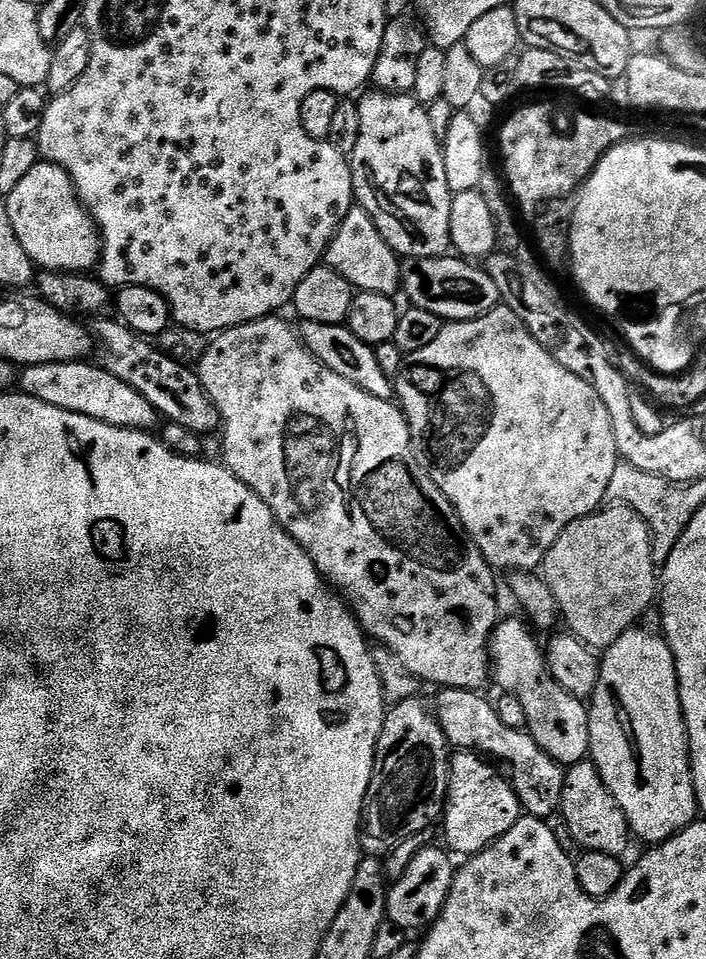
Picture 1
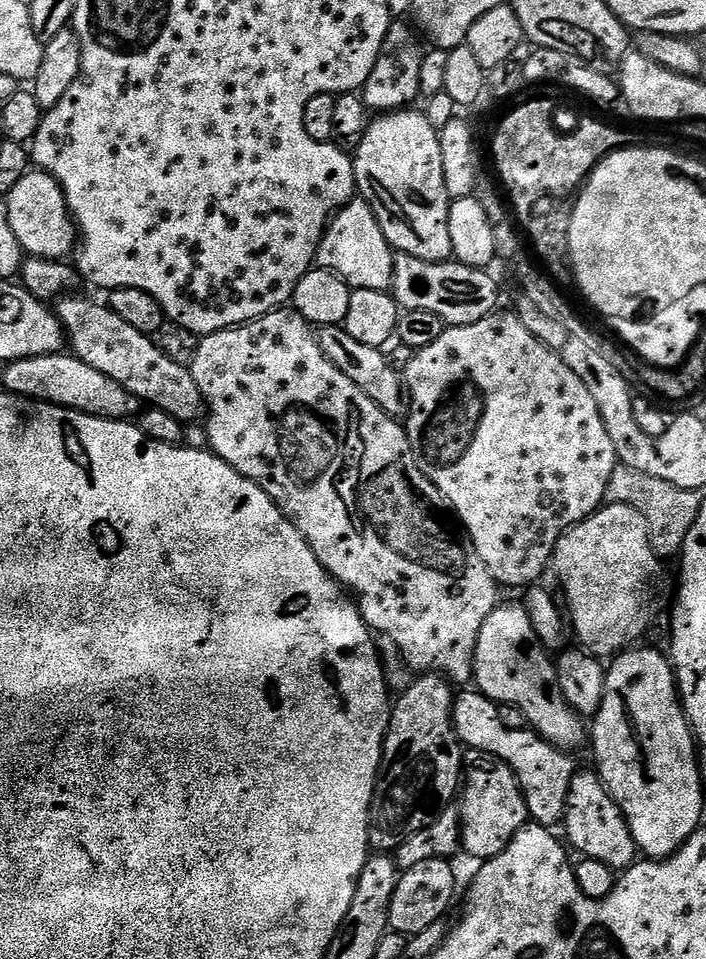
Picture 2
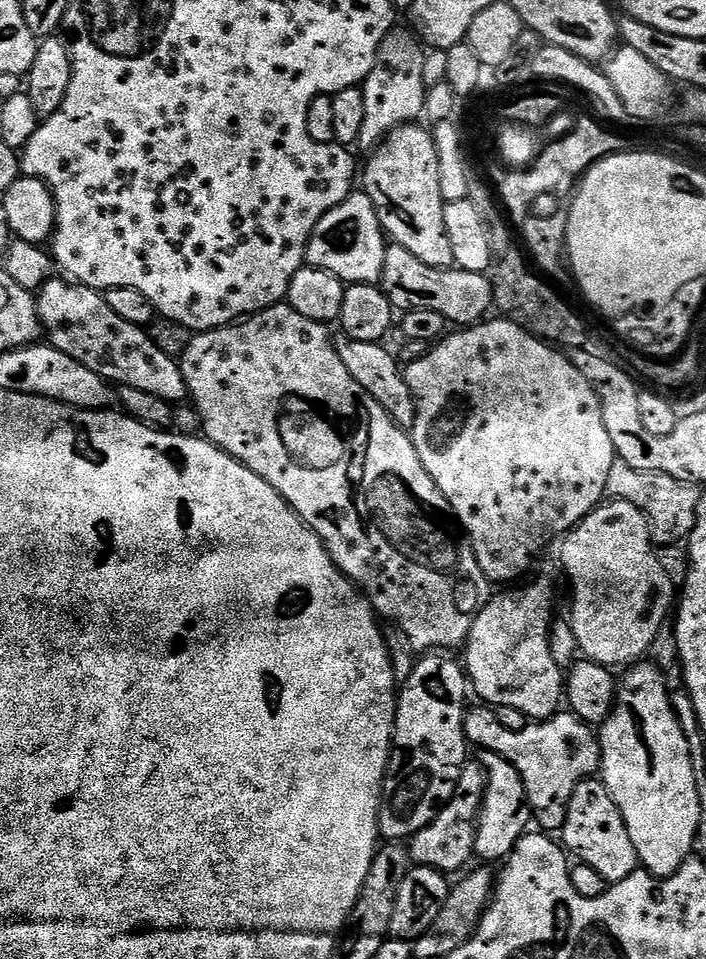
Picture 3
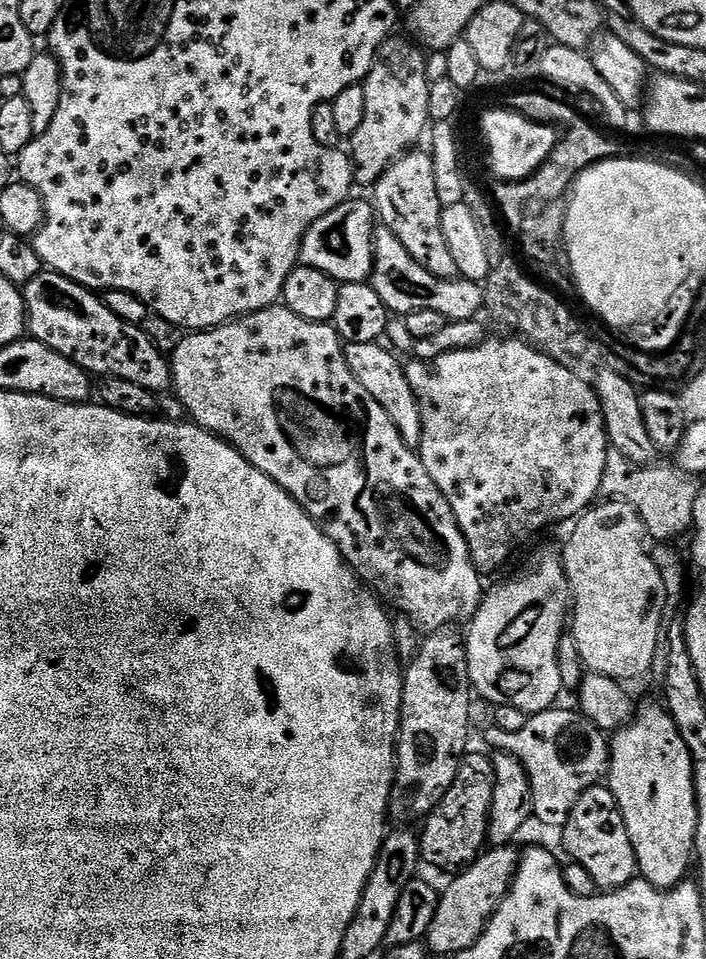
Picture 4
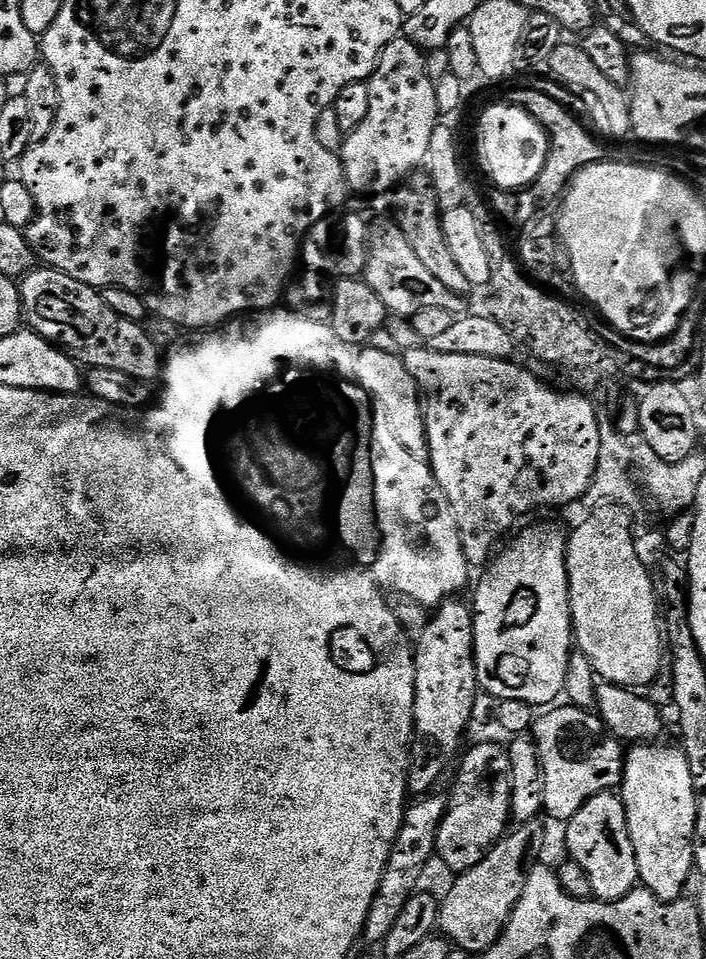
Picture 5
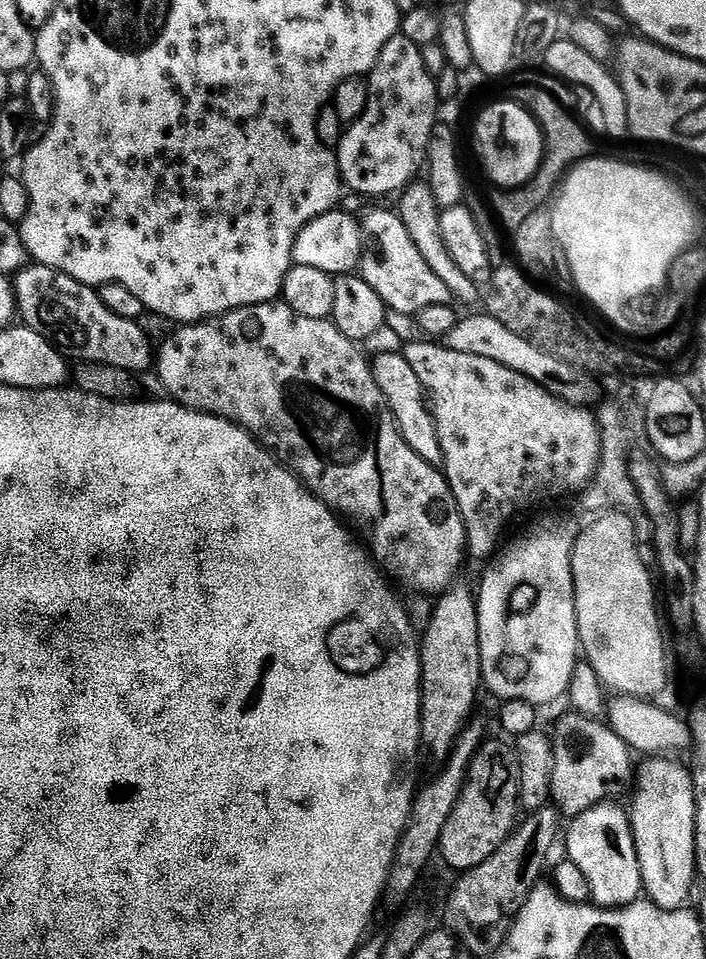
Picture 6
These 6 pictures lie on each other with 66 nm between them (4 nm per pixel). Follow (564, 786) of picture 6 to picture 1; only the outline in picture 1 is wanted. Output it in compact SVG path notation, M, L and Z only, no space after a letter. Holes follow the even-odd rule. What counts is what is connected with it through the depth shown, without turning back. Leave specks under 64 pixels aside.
M445 688L439 694L440 701L434 704L434 715L449 745L462 752L483 754L493 761L501 760L512 771L511 785L520 800L521 809L527 815L537 816L539 820L548 820L552 815L555 817L562 798L565 769L542 751L526 730L506 726L502 718L498 718L493 701L480 696L484 694L479 691Z

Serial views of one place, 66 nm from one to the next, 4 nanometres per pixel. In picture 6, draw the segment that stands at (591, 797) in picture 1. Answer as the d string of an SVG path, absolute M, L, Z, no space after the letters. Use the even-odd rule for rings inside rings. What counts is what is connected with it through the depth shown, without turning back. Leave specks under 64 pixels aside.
M605 802L586 810L582 814L571 817L569 826L566 828L566 840L568 836L567 859L582 870L586 882L590 882L590 900L598 908L624 908L641 899L644 883L642 882L642 870L638 862L638 850L632 833L632 822L627 811L619 808L619 803Z

